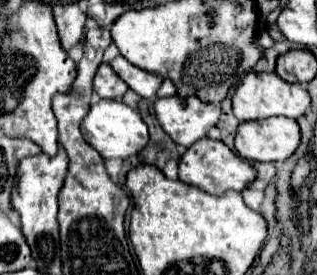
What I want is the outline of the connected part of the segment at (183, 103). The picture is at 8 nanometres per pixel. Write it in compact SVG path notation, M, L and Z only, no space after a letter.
M173 95L155 99L155 115L163 131L175 143L191 147L219 121L221 109L215 103L205 103L195 95L187 99Z

